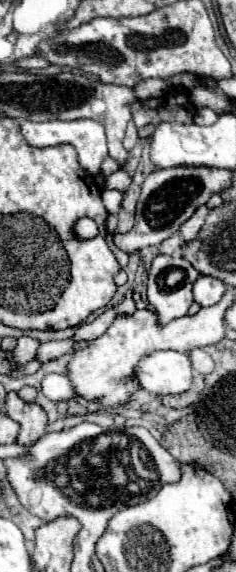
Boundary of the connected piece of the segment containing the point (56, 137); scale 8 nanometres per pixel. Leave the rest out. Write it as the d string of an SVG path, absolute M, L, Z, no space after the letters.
M49 120L49 122L39 123L24 122L20 126L23 137L29 146L45 148L45 146L55 146L55 144L71 144L77 150L81 168L91 172L93 176L99 174L101 162L109 156L107 154L107 140L105 140L105 126L99 120L73 120L73 122Z

